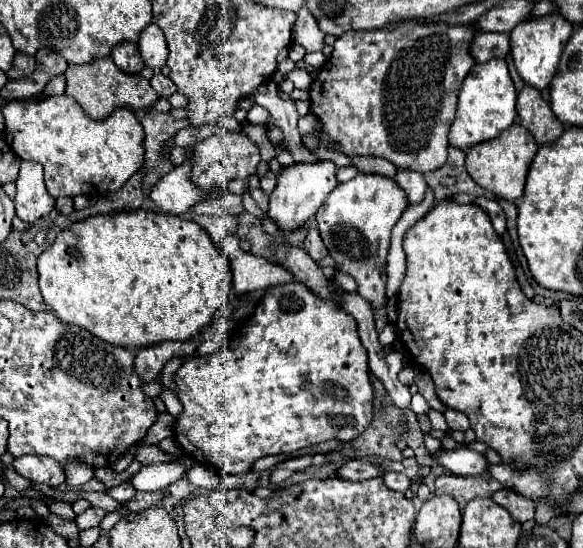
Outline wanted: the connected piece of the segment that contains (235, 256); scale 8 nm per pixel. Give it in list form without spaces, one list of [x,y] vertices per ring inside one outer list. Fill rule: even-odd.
[[[230,235],[222,241],[220,251],[226,255],[234,275],[234,293],[244,295],[250,291],[268,289],[296,281],[282,265],[264,257],[254,257],[238,247],[238,237]]]

